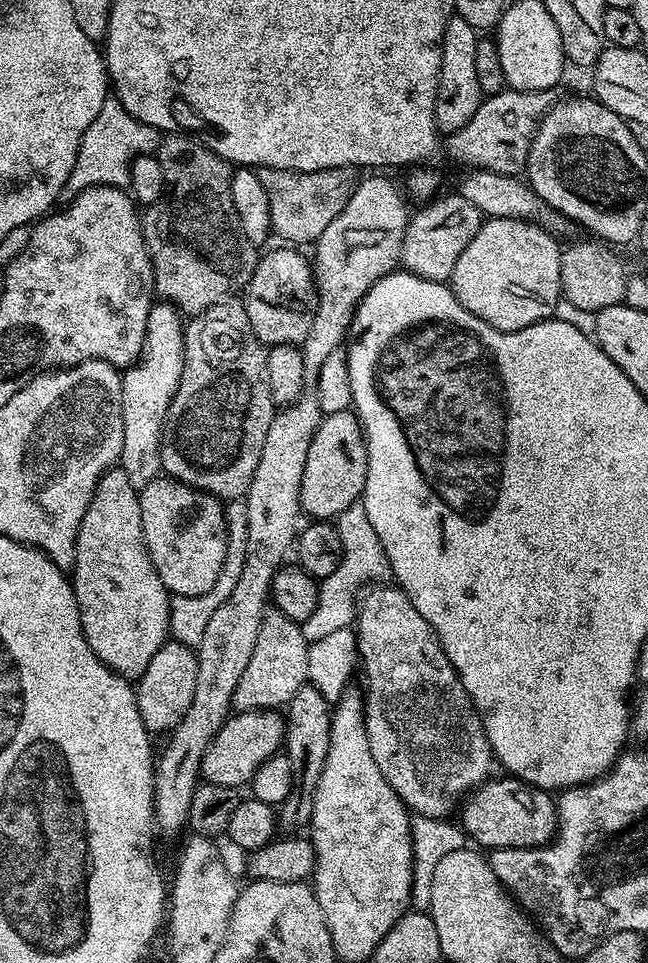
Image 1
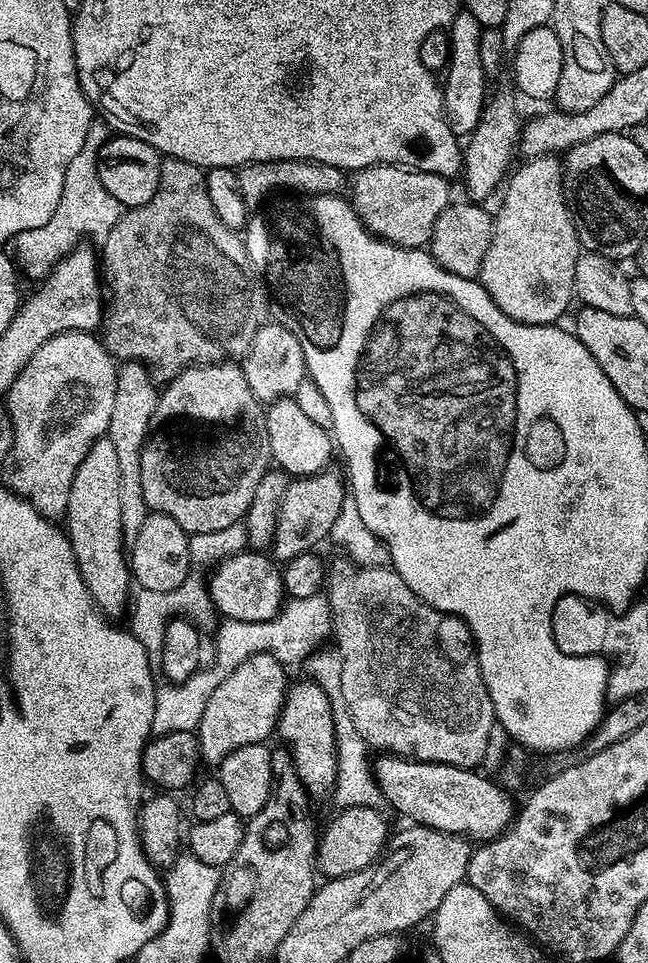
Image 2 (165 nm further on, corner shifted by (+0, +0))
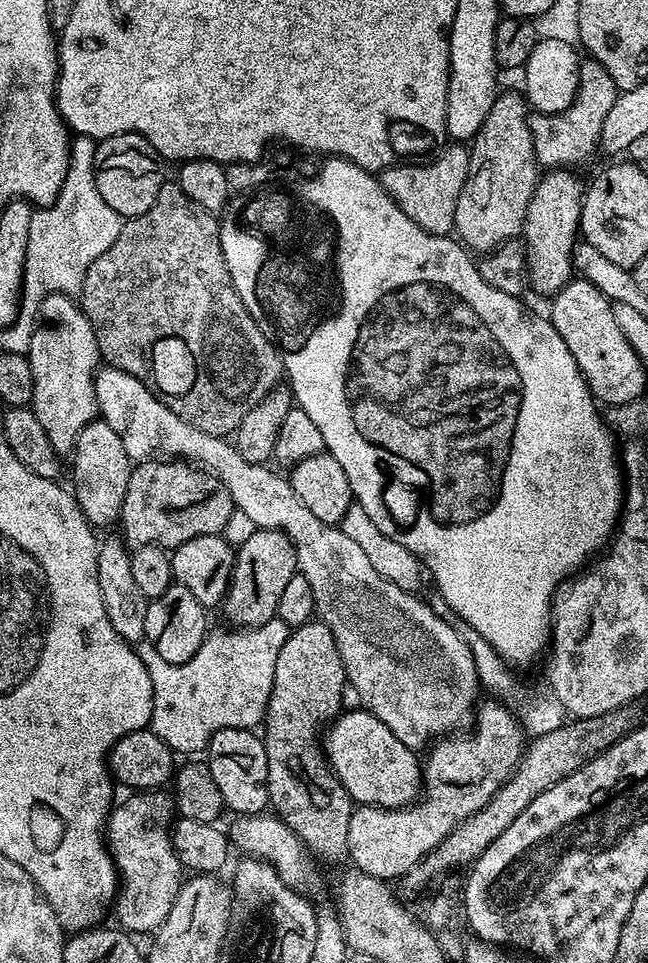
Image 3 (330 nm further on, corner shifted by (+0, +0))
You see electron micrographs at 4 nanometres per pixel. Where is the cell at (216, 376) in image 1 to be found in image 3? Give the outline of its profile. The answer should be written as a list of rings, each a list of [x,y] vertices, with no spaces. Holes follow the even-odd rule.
[[[177,458],[175,460],[142,460],[133,467],[130,482],[126,486],[126,498],[120,511],[119,527],[124,527],[122,539],[129,549],[144,548],[147,544],[159,544],[165,550],[173,550],[192,538],[223,533],[234,509],[227,490],[215,476]]]

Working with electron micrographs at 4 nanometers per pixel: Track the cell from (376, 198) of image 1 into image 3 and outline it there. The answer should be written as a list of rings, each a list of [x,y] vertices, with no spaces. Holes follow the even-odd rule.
[[[464,146],[452,147],[456,148],[445,147],[439,155],[432,158],[437,160],[396,162],[393,168],[392,165],[385,167],[378,176],[380,184],[400,207],[402,214],[418,222],[424,233],[428,233],[433,238],[447,237],[453,231],[454,210],[458,210],[458,194],[462,194],[462,186],[468,177],[469,149]]]

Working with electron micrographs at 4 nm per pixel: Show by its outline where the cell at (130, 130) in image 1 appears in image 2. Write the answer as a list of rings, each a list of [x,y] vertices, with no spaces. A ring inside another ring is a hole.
[[[93,119],[90,130],[86,134],[86,142],[82,142],[82,150],[74,157],[74,162],[66,170],[66,182],[62,182],[62,198],[58,198],[58,210],[54,210],[54,218],[43,226],[34,226],[34,230],[22,230],[14,237],[16,267],[25,277],[39,282],[52,273],[52,268],[64,256],[69,256],[75,248],[81,247],[87,236],[102,238],[118,222],[122,206],[106,186],[102,186],[102,178],[98,178],[96,159],[102,146],[108,141],[110,129],[103,119]]]

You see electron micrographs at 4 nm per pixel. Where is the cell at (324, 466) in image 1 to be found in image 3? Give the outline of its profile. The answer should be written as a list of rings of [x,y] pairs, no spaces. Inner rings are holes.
[[[257,528],[234,552],[231,584],[222,603],[228,624],[236,628],[257,628],[273,619],[278,610],[278,597],[297,572],[296,551],[285,532],[276,528]]]

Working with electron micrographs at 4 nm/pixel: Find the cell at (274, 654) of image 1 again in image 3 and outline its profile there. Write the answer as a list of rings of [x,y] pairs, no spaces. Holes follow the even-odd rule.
[[[140,790],[135,794],[128,794],[132,796],[126,797],[121,804],[119,801],[119,803],[113,807],[108,818],[106,847],[112,854],[112,861],[116,863],[116,871],[118,873],[118,891],[114,901],[114,916],[116,912],[117,918],[120,919],[120,921],[118,921],[119,927],[132,934],[137,934],[136,932],[148,932],[147,934],[155,933],[156,929],[162,926],[162,922],[166,922],[166,914],[170,914],[170,906],[174,906],[174,902],[180,893],[180,886],[186,879],[186,869],[178,858],[175,845],[172,844],[172,833],[170,831],[174,824],[174,800],[169,793],[168,796],[166,793],[167,791],[164,790]]]

